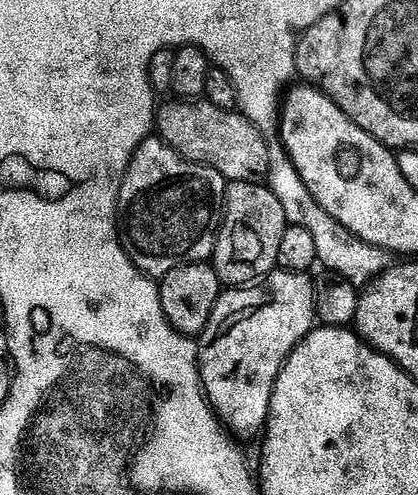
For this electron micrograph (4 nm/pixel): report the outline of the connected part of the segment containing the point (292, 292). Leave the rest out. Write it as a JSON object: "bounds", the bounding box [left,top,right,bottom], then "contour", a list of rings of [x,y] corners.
{"bounds":[198,269,316,438],"contour":[[[279,269],[277,272],[269,275],[268,283],[270,287],[267,290],[261,290],[261,285],[251,284],[245,288],[230,288],[227,289],[221,296],[218,297],[216,308],[212,312],[209,324],[206,325],[206,330],[201,334],[198,342],[198,371],[202,374],[202,389],[206,392],[206,397],[209,403],[217,403],[216,409],[222,410],[227,418],[231,418],[231,431],[246,437],[254,438],[267,425],[270,416],[270,401],[274,395],[274,385],[278,379],[278,374],[282,367],[286,365],[286,360],[290,353],[298,347],[302,341],[306,339],[306,335],[316,326],[316,311],[314,309],[314,291],[315,283],[310,282],[311,275],[309,273],[290,273],[287,270]]]}

